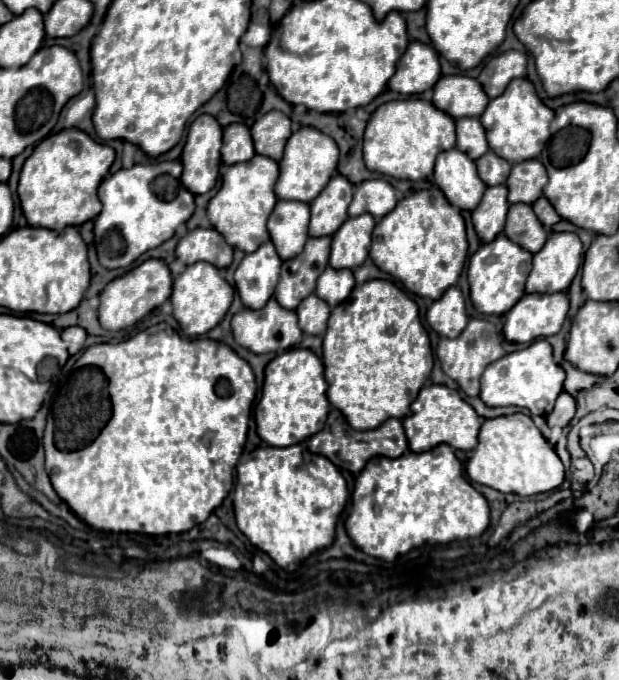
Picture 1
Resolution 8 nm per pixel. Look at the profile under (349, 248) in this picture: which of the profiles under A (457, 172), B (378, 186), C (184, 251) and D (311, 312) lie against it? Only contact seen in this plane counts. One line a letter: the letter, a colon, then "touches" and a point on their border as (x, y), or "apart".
A: apart
B: touches (364, 212)
C: apart
D: apart

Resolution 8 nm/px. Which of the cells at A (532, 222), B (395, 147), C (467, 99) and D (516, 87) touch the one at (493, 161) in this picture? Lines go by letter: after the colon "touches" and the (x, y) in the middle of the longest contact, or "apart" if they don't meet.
A: apart
B: apart
C: apart
D: touches (501, 156)

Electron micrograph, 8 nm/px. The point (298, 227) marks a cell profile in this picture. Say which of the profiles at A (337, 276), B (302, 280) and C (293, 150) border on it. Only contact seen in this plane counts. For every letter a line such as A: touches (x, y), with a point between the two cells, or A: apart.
A: apart
B: touches (299, 252)
C: touches (294, 199)

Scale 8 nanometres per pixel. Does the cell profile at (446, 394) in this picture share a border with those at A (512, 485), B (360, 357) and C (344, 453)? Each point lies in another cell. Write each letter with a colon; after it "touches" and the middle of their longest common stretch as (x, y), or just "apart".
A: touches (477, 436)
B: touches (413, 401)
C: touches (405, 433)

